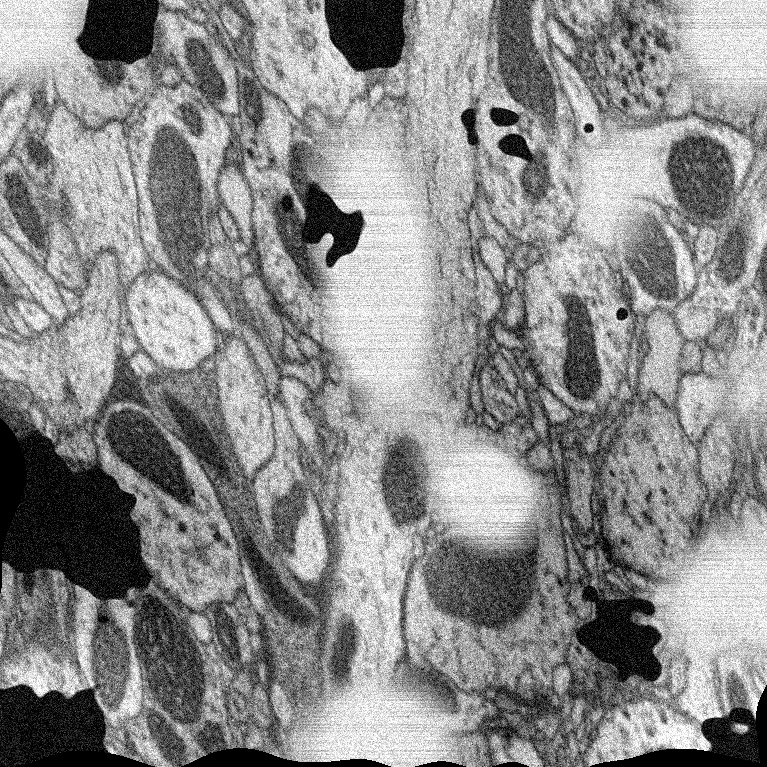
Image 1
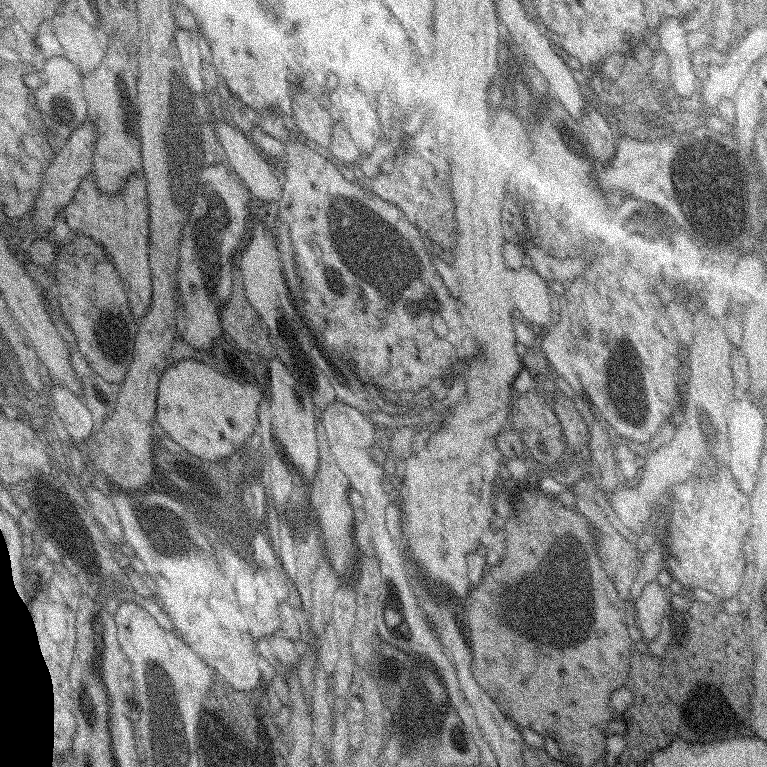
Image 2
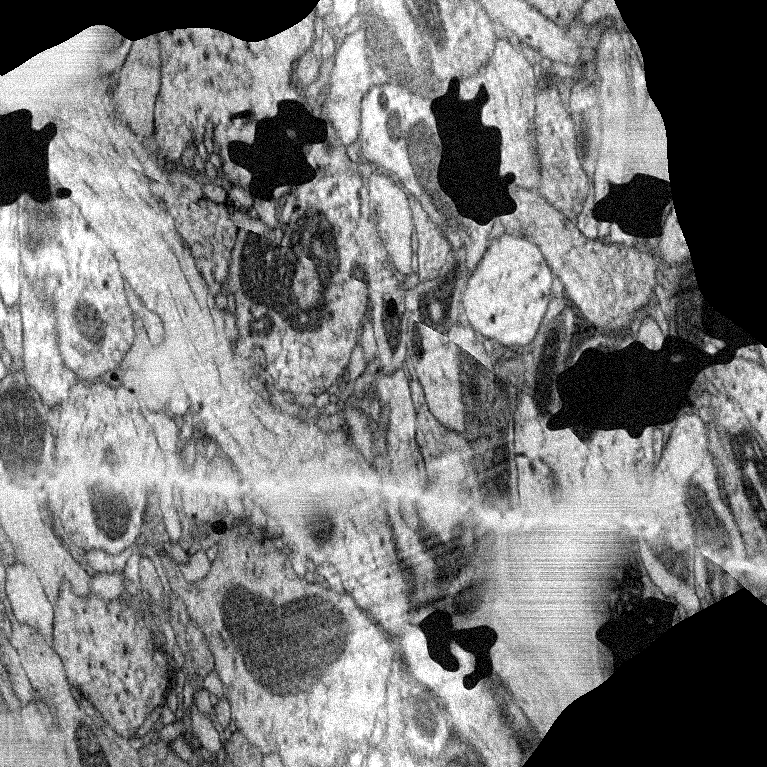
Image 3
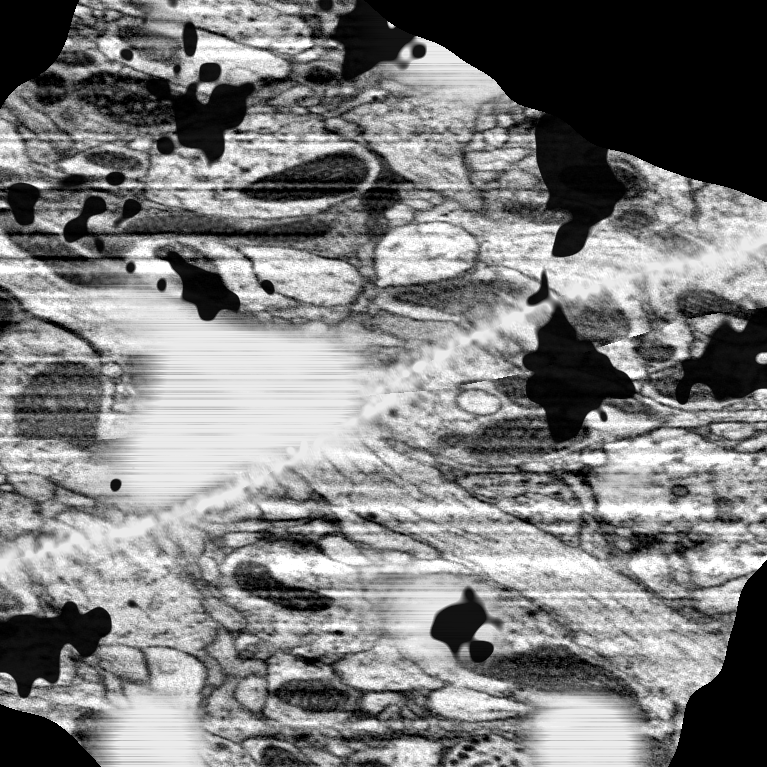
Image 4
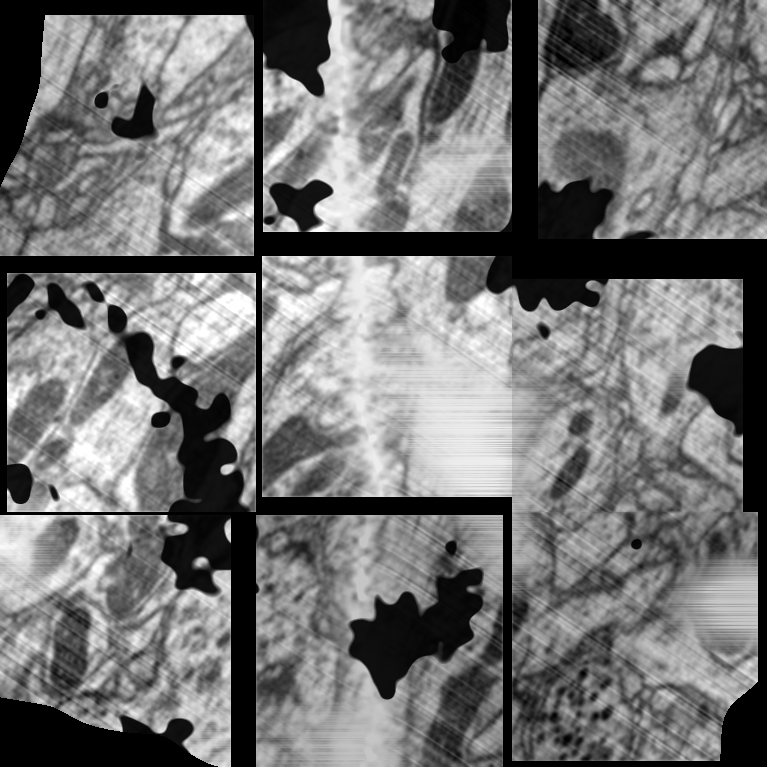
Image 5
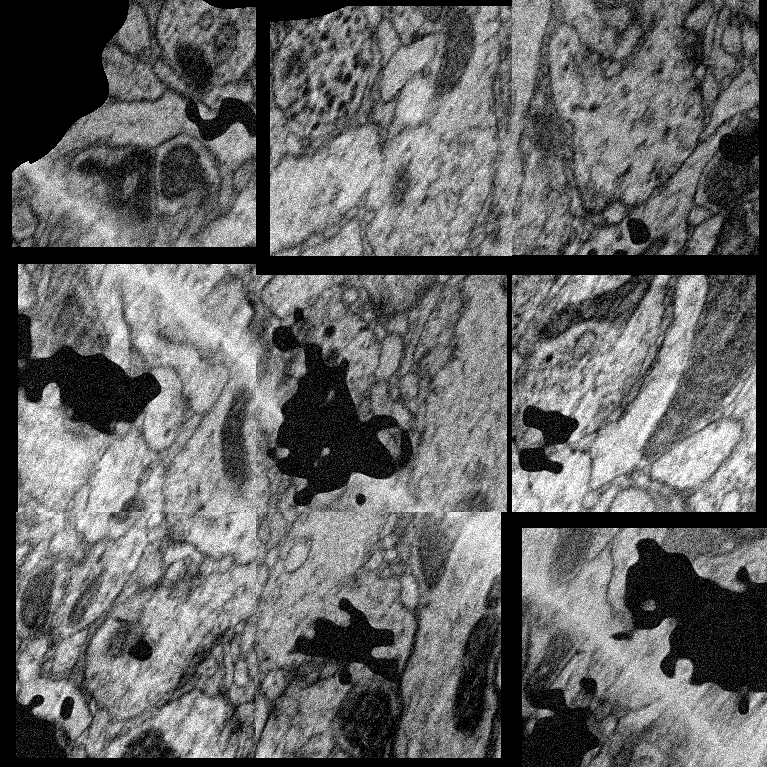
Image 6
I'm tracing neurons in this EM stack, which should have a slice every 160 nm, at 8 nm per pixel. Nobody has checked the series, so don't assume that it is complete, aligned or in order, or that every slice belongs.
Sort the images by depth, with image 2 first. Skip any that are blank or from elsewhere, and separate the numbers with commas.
2, 3, 1, 4, 5, 6

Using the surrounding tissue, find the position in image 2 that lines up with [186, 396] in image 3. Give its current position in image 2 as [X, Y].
[511, 319]

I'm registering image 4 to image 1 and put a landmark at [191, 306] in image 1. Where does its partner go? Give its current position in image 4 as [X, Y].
[422, 286]

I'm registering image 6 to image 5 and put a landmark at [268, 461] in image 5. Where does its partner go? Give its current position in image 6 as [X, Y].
[632, 292]

